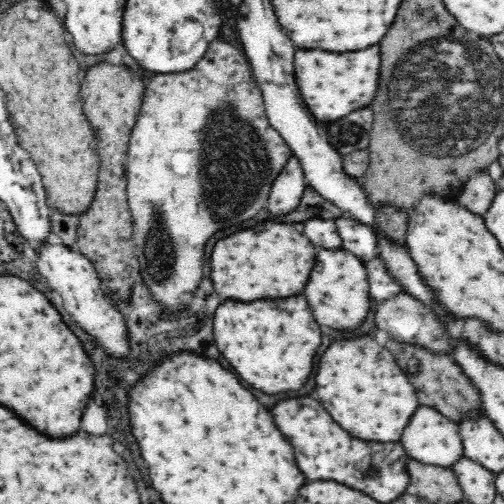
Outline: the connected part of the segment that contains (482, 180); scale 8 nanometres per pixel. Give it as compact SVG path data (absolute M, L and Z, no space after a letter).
M486 172L473 175L468 183L463 184L459 194L458 204L462 208L484 218L494 200L496 189L488 172Z

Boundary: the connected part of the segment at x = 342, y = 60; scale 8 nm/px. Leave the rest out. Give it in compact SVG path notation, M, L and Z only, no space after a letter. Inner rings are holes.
M370 46L368 50L344 54L328 54L322 50L298 50L294 66L296 84L310 115L316 118L316 121L340 121L352 114L352 110L366 108L374 100L380 76L380 46Z

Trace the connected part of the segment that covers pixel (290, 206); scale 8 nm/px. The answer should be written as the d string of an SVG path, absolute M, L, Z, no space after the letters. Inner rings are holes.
M295 155L288 160L286 169L274 180L267 200L272 216L286 216L300 204L308 182Z

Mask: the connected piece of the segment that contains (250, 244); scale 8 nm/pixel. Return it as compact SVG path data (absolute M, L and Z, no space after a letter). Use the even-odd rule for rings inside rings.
M260 224L256 230L242 230L218 242L210 266L216 292L228 300L282 300L302 296L316 264L312 242L290 224Z

